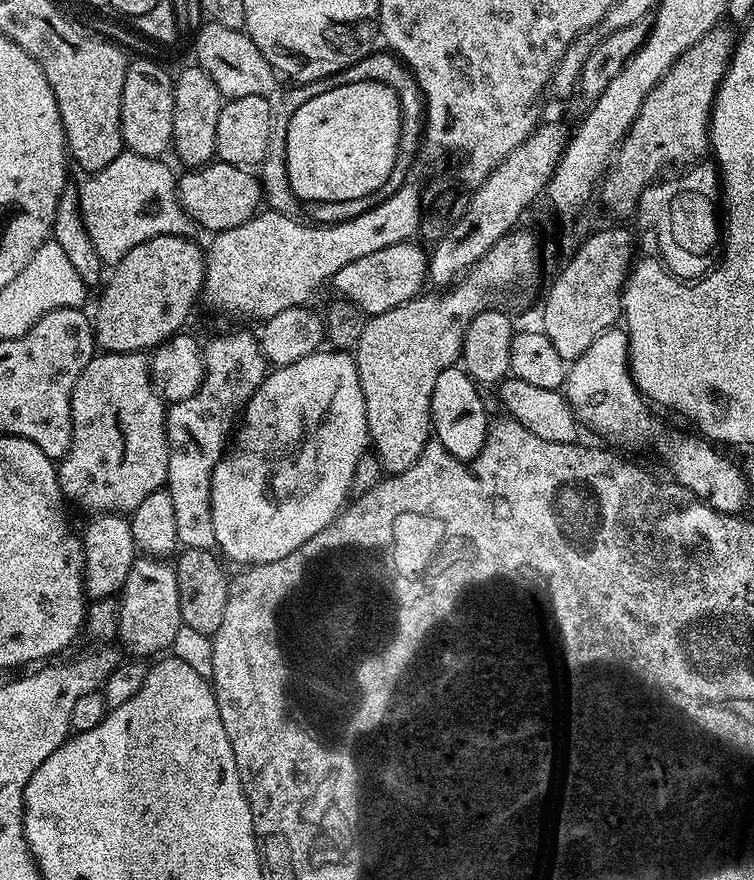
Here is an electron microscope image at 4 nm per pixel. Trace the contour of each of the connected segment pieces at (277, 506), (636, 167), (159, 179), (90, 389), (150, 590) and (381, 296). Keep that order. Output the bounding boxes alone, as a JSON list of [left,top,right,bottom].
[[210,350,370,566],[598,26,734,216],[79,151,194,266],[58,352,168,514],[118,554,182,658],[330,242,429,316]]

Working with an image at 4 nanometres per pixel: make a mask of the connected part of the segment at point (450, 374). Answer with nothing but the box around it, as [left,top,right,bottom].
[430,366,490,462]

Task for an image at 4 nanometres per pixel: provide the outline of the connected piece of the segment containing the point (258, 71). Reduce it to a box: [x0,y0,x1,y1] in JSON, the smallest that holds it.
[195,22,278,100]

